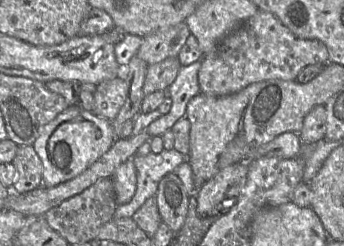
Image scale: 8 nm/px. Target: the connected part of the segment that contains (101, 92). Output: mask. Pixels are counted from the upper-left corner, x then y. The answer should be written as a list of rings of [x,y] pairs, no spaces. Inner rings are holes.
[[[123,78],[99,83],[94,93],[93,113],[112,122],[124,106],[128,93],[129,85]]]

